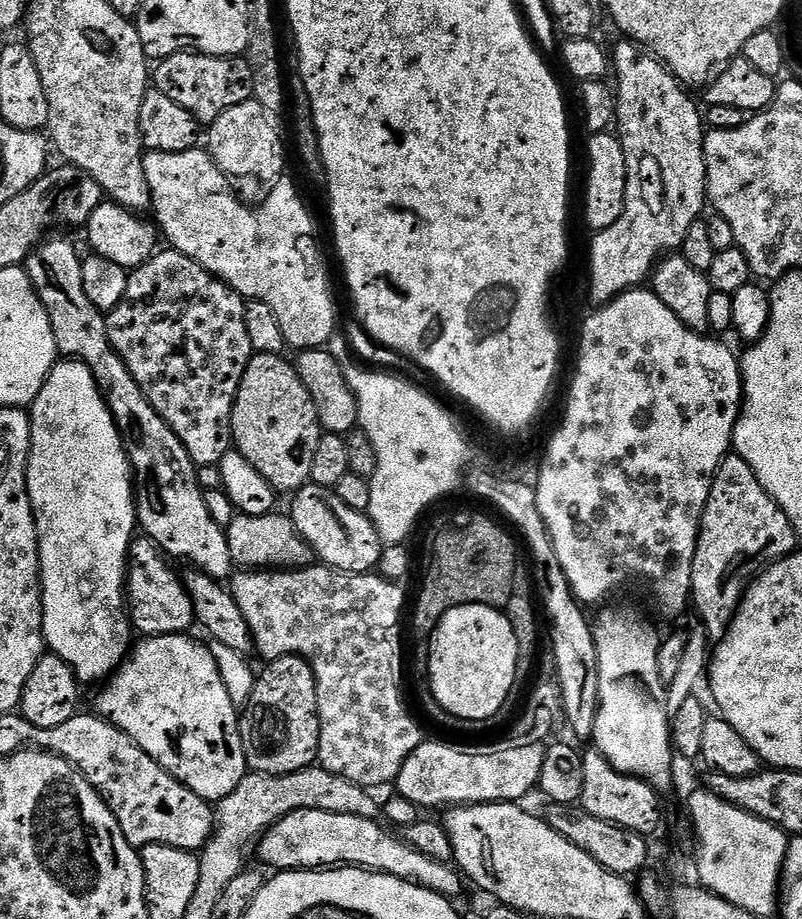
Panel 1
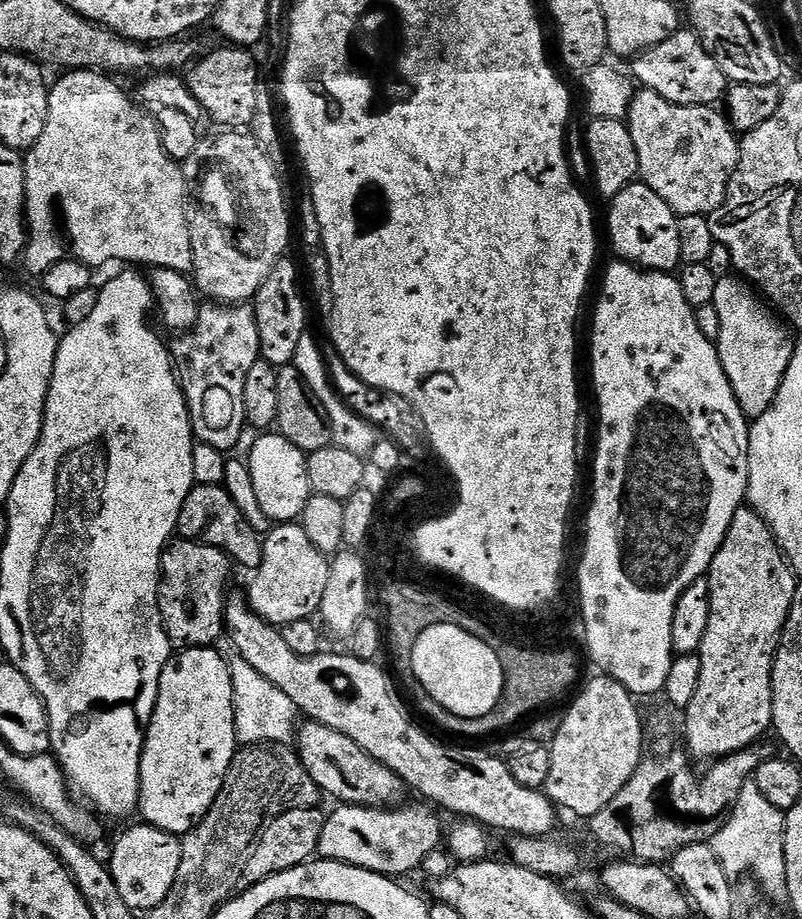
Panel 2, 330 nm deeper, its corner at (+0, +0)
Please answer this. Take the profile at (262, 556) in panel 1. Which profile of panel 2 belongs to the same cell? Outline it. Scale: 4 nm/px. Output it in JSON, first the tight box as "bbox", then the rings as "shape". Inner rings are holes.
{"bbox":[176,484,264,570],"shape":[[[196,484],[192,492],[182,502],[182,510],[178,514],[176,532],[185,540],[194,540],[198,544],[209,544],[222,550],[233,561],[242,567],[254,570],[262,562],[264,546],[262,536],[257,529],[246,522],[242,510],[234,506],[234,498],[230,498],[227,490],[219,485]]]}

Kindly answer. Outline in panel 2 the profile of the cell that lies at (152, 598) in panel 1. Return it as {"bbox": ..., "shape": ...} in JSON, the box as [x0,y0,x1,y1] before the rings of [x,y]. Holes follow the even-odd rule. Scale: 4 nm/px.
{"bbox":[160,538,230,648],"shape":[[[176,538],[160,558],[160,616],[173,645],[207,648],[225,635],[224,605],[230,558],[222,550],[194,540]]]}

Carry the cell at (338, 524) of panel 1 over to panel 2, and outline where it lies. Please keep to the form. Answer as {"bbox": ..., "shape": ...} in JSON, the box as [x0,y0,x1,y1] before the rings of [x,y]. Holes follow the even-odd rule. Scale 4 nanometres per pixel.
{"bbox":[246,522,329,626],"shape":[[[299,522],[276,524],[267,535],[262,540],[262,562],[254,569],[256,577],[246,591],[248,603],[263,620],[277,626],[315,617],[320,611],[322,594],[326,594],[329,557],[323,556],[314,542],[306,538],[306,530]]]}

